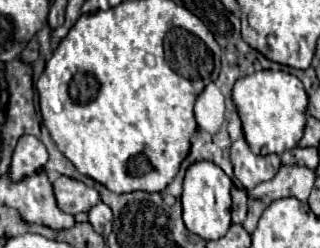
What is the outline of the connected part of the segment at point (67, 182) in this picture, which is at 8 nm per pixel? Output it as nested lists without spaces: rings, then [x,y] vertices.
[[[58,176],[54,180],[54,196],[60,210],[66,214],[88,212],[100,202],[100,194],[94,188],[68,176]]]

